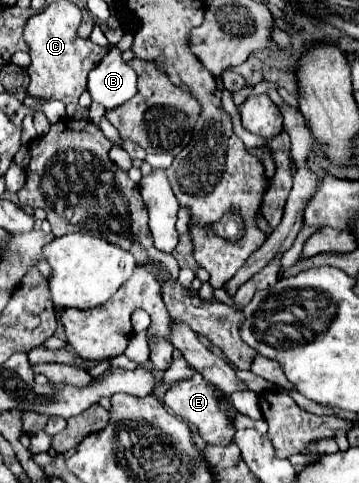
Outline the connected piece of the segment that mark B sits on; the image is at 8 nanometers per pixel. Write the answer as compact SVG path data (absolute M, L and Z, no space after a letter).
M111 47L89 73L87 89L93 101L99 101L107 111L123 105L137 93L137 73L123 61L119 47Z

